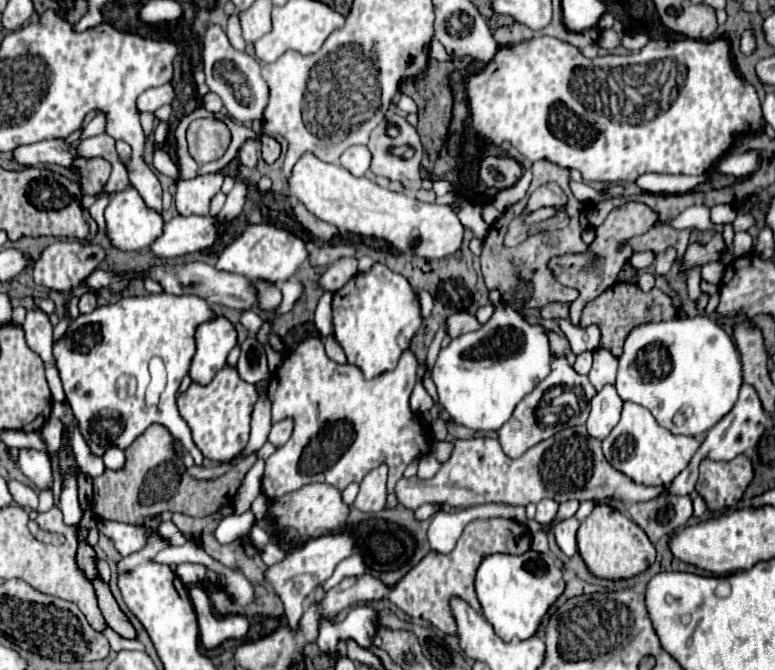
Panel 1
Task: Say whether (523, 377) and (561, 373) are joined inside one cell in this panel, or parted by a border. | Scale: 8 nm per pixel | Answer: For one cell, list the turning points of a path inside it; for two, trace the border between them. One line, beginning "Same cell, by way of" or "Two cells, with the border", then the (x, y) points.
Two cells, with the border (497, 431), (510, 420), (520, 400), (525, 398), (526, 394), (534, 390), (550, 374), (553, 356)

